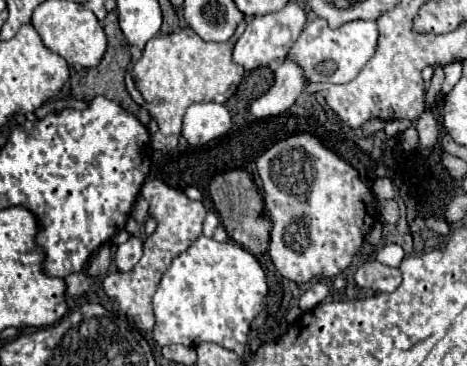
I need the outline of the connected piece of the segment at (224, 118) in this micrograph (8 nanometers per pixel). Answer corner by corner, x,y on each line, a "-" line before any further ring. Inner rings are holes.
193,103
183,117
183,137
189,145
207,145
223,137
232,128
232,117
225,105
219,103

